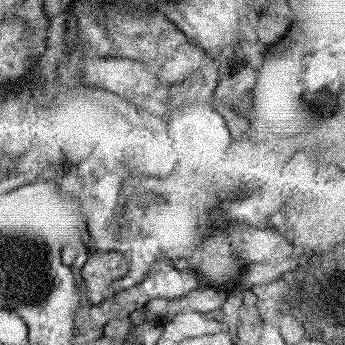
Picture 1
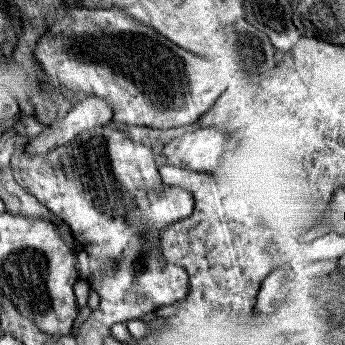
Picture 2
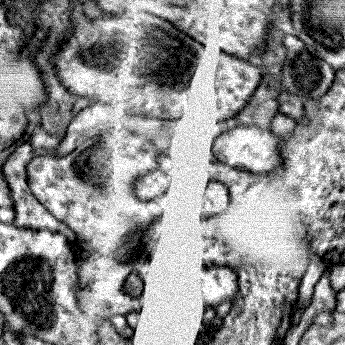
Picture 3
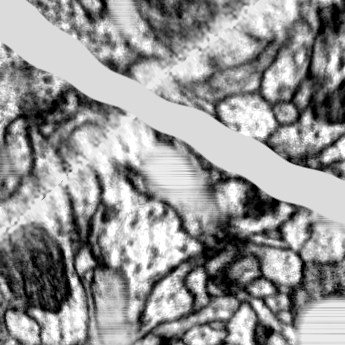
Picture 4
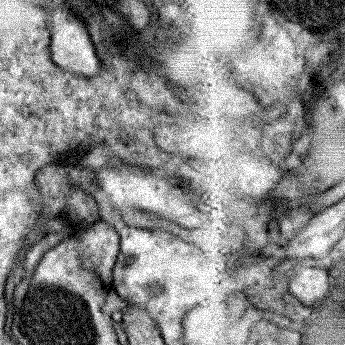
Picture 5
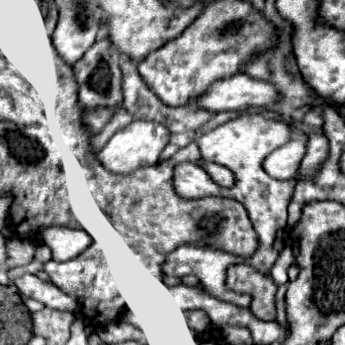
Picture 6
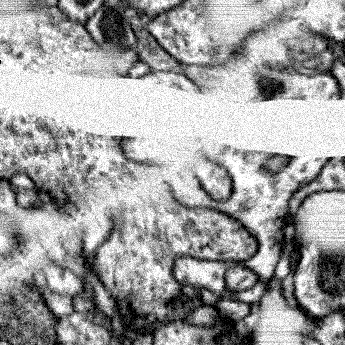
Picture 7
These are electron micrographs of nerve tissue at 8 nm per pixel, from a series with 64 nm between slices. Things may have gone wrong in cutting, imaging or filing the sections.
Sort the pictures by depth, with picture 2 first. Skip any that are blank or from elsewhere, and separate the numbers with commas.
2, 3, 7, 6, 1, 4, 5

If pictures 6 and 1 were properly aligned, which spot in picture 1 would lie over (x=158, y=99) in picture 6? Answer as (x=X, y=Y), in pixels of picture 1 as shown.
(x=180, y=80)

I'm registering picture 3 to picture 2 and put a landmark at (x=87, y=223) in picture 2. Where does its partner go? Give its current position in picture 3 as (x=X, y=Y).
(x=92, y=232)

